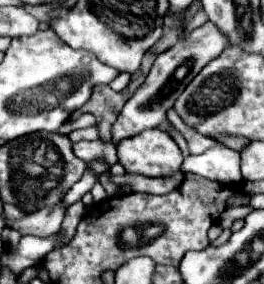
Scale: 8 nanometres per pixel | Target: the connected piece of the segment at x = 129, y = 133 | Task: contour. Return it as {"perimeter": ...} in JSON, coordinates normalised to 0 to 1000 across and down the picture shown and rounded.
{"perimeter":[[[784,74],[769,95],[739,102],[731,116],[716,116],[708,130],[678,137],[670,158],[655,158],[640,180],[595,194],[549,292],[511,320],[511,335],[473,363],[466,377],[466,405],[443,412],[436,440],[428,440],[428,496],[451,504],[458,489],[504,482],[549,454],[580,454],[602,447],[625,419],[633,419],[633,391],[663,370],[670,342],[686,335],[686,320],[701,320],[708,292],[731,285],[731,271],[822,194],[837,194],[837,180],[860,165],[860,130],[830,116],[830,102]]]}

